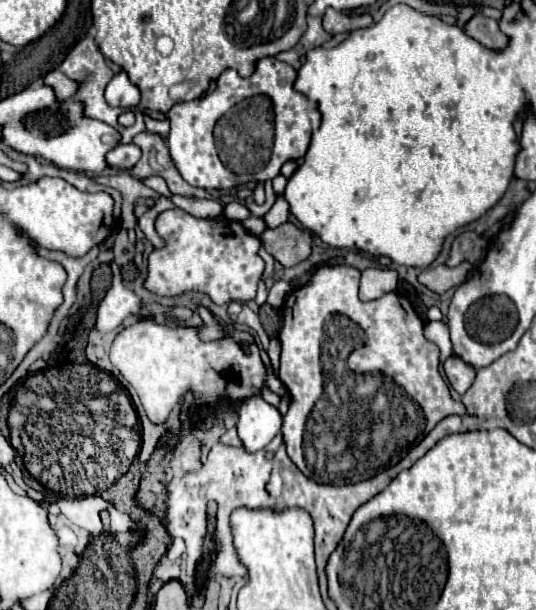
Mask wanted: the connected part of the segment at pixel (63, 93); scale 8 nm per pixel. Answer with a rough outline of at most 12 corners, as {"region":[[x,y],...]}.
{"region":[[59,69],[47,73],[45,83],[57,93],[57,99],[75,95],[77,85]]}

